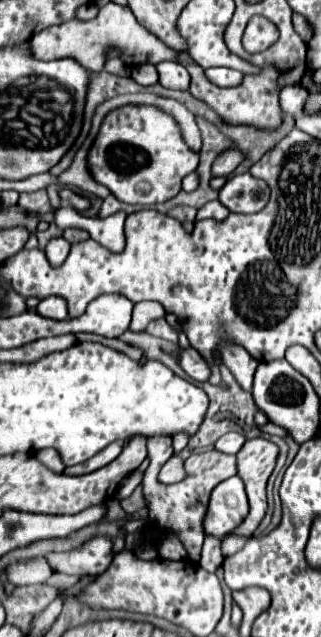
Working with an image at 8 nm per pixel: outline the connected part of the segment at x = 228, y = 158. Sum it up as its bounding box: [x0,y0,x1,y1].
[212,148,242,176]

